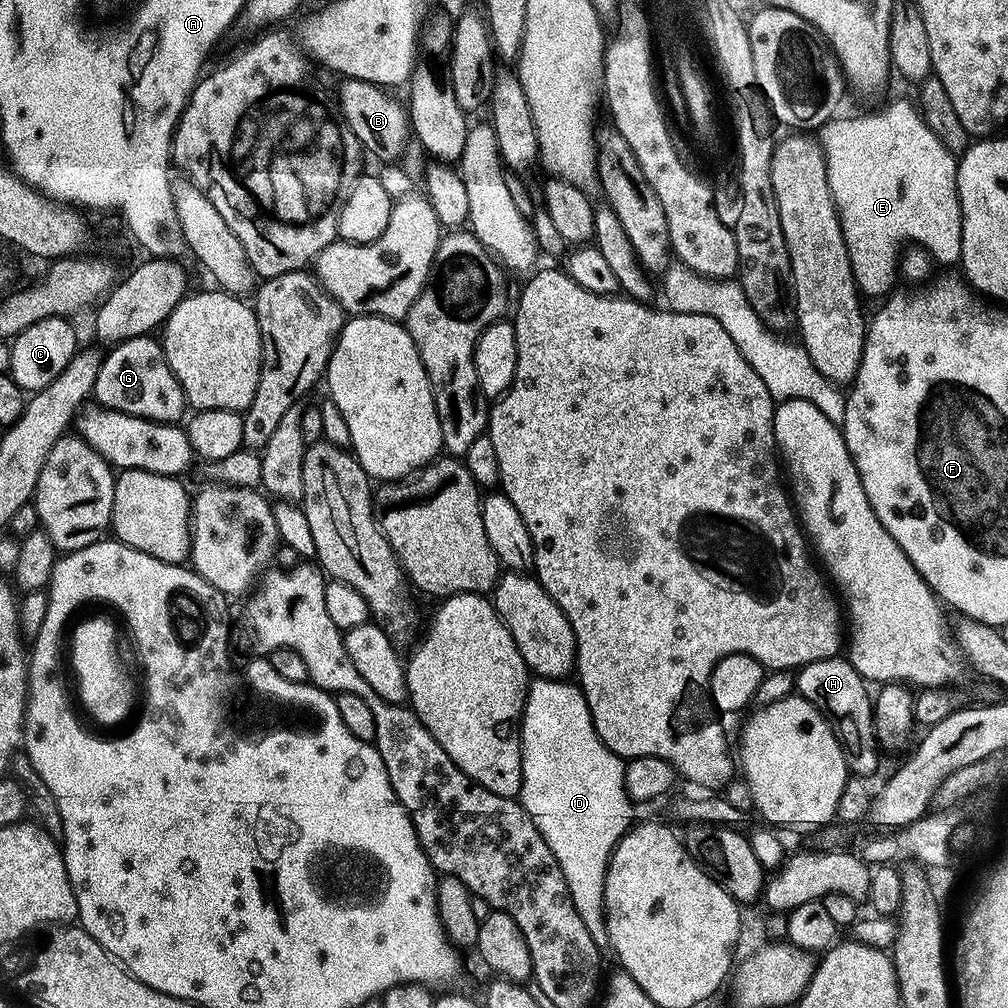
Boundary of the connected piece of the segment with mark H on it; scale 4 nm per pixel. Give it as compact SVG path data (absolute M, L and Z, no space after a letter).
M840 654L805 664L794 676L795 691L828 719L850 761L851 771L860 778L867 778L875 770L878 750L875 726L872 724L874 700L870 694L868 697L867 687L869 685L851 661Z

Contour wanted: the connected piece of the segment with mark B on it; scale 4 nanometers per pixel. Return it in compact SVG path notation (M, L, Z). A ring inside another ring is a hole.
M345 77L339 81L336 104L339 115L347 127L358 138L363 149L376 154L381 152L385 161L392 162L410 140L409 109L399 104L392 96L387 96L385 89L365 80Z

